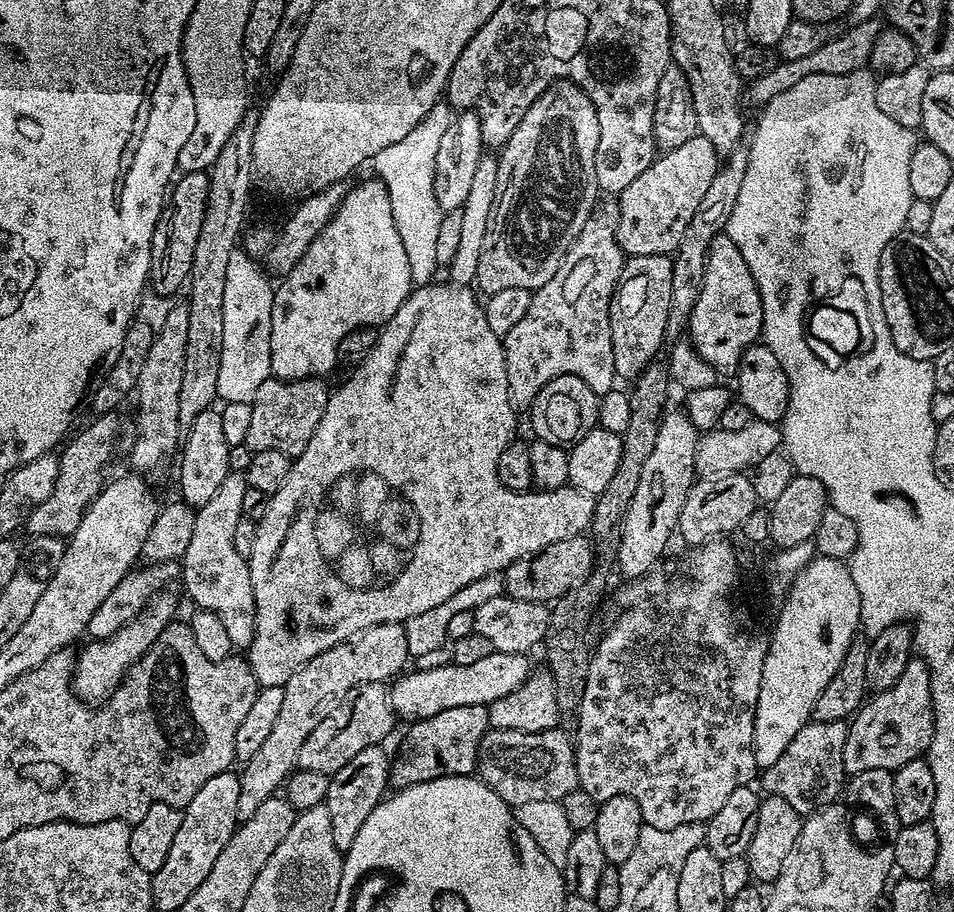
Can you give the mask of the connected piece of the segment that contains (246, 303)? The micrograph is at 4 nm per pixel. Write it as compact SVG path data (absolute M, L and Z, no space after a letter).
M237 246L226 269L226 294L222 294L222 362L218 362L217 397L224 402L251 404L258 386L272 376L270 330L272 303L276 297L271 284L256 269L257 261Z

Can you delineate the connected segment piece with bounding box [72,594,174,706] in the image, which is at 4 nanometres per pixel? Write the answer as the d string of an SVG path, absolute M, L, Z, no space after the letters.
M156 594L144 605L139 615L122 626L121 630L115 632L106 640L87 641L82 652L77 653L76 666L73 672L73 692L80 700L92 706L99 705L112 695L114 689L124 679L127 671L144 656L150 646L162 634L167 624L173 623L172 600L168 596Z

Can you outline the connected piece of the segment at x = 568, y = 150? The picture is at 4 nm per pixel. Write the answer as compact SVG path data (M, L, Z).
M556 82L541 91L522 116L522 122L510 134L498 156L498 182L492 215L488 217L486 238L478 258L475 287L481 293L498 290L535 290L550 282L564 261L564 255L578 238L582 226L592 217L598 203L600 187L594 174L594 158L598 150L598 114L590 98L571 82Z

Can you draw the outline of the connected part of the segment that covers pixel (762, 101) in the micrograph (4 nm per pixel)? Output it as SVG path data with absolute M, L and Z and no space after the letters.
M879 19L856 20L853 28L845 30L841 36L825 39L822 46L818 46L818 50L814 50L814 54L806 54L806 58L794 58L793 60L780 60L777 65L768 66L760 76L754 77L746 88L746 96L753 100L757 106L763 106L771 102L774 98L778 98L778 94L782 94L786 90L790 90L790 86L794 86L798 82L802 82L802 78L810 78L814 74L848 74L850 72L861 71L868 64L870 50L874 46L874 38L880 33L882 24Z

